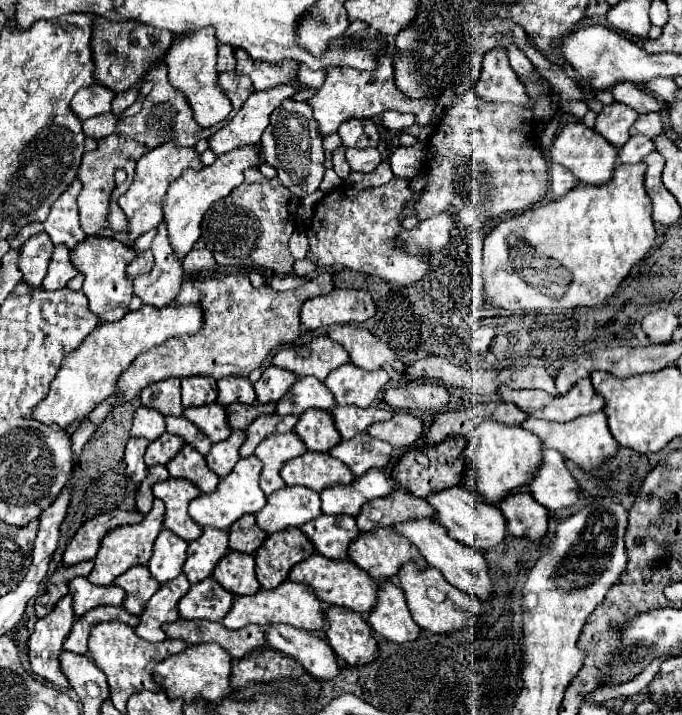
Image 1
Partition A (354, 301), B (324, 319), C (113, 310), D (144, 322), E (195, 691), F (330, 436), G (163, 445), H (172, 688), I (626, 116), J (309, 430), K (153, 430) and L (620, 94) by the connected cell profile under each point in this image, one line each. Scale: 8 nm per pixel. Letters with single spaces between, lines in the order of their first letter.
A B
C
D
E H
F J
G
I
K
L

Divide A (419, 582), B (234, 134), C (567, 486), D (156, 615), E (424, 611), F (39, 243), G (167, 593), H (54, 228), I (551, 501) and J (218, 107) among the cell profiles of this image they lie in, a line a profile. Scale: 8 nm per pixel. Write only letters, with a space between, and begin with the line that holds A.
A E
B
C I
D G
F
H
J

